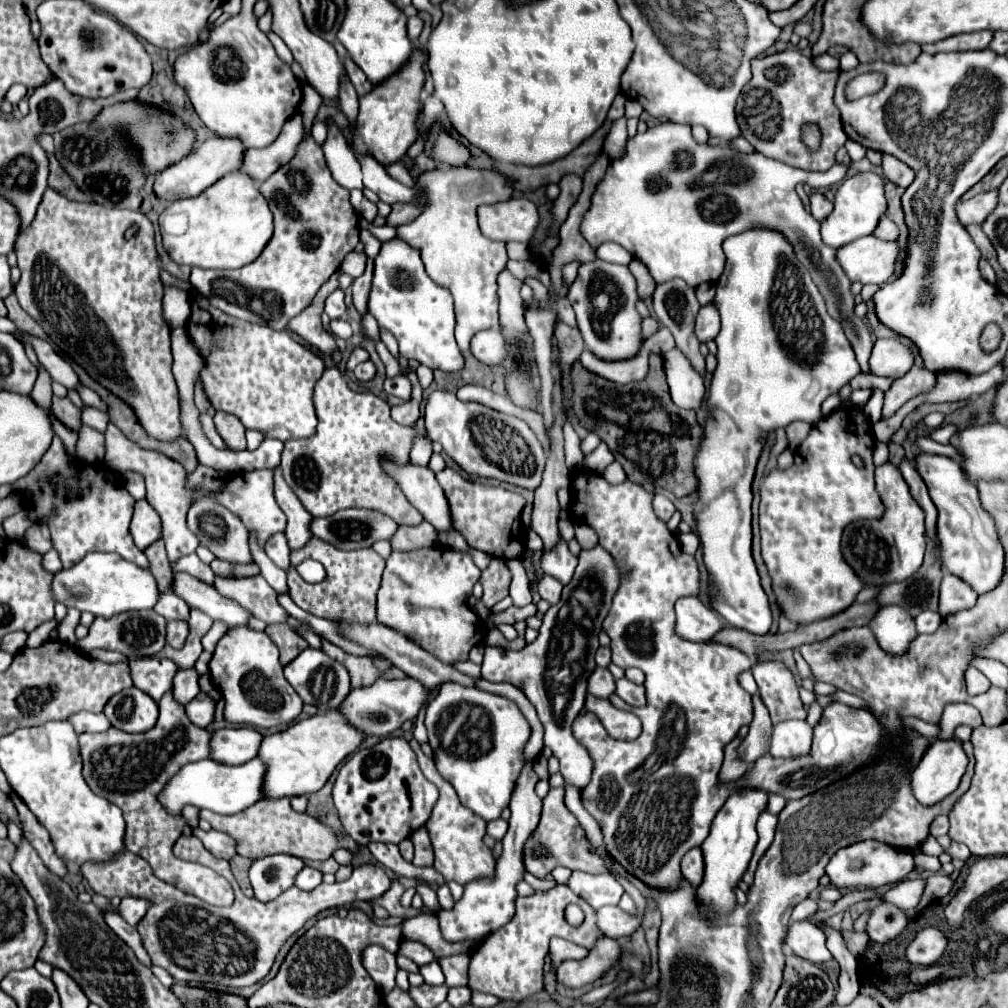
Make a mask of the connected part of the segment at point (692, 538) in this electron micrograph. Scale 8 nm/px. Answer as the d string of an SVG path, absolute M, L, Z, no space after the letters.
M689 532L689 534L677 534L677 540L679 540L679 544L681 544L681 550L685 552L685 554L695 554L697 552L697 548L699 548L699 540L697 540L697 534L693 534L693 532Z

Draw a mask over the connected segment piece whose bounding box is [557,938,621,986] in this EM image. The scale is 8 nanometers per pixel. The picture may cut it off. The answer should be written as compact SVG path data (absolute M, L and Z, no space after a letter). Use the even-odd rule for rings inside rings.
M599 938L583 960L565 960L559 964L557 980L565 986L583 986L601 978L620 959L621 949L611 938Z

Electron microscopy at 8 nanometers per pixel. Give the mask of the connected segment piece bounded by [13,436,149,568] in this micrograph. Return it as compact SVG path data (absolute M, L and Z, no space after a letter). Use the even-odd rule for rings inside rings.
M59 436L53 438L53 444L45 452L39 466L13 484L13 492L23 492L29 498L37 498L39 518L51 514L53 508L57 510L57 514L49 520L49 530L63 568L75 566L75 562L79 562L89 552L117 552L137 566L149 566L145 554L135 548L129 534L135 498L113 480L113 472L109 468L105 468L105 472L97 466L85 466L83 470L71 468Z

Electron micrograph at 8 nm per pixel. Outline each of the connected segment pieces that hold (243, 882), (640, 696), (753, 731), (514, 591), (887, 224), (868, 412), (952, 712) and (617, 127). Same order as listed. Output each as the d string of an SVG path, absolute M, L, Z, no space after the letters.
M237 856L229 864L231 864L231 870L233 870L233 874L235 874L241 890L247 894L247 872L249 872L251 860L249 858L243 858L243 856Z
M627 678L617 680L617 690L615 690L615 694L617 694L619 698L623 698L623 700L625 700L627 704L631 704L631 706L643 706L643 704L645 704L645 688L629 682Z
M759 694L753 696L753 708L755 708L755 716L753 722L749 724L749 734L745 736L743 744L739 746L739 756L751 764L755 762L755 758L769 754L769 740L771 740L771 730L773 724L769 720L769 712L763 704L763 700L759 698Z
M507 560L507 568L513 574L509 587L509 595L515 606L526 606L532 603L532 595L525 568L519 560Z
M883 216L873 234L875 234L877 238L881 238L881 240L897 240L899 228L897 228L897 224L895 224L893 220L889 220L887 216Z
M873 388L871 391L872 395L866 403L863 412L865 416L867 416L869 422L871 422L871 425L873 425L881 420L884 392L877 388Z
M947 704L945 706L945 712L941 716L941 722L939 722L939 738L941 740L951 740L953 738L953 730L959 726L959 724L967 724L975 729L982 725L982 717L975 706L971 704Z
M619 118L613 122L613 128L605 140L605 148L603 152L611 158L617 160L625 154L625 144L627 144L627 126L625 126L627 118Z

